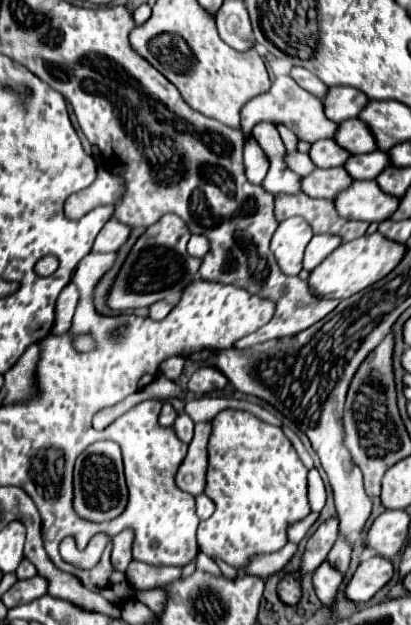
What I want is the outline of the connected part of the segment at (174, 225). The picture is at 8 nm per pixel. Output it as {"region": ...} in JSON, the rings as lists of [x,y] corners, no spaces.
{"region":[[[166,215],[156,225],[144,231],[144,235],[132,247],[118,279],[112,285],[108,305],[112,309],[138,309],[150,307],[168,295],[182,293],[192,281],[200,279],[202,259],[188,255],[186,235],[190,235],[188,225],[178,215]]]}

